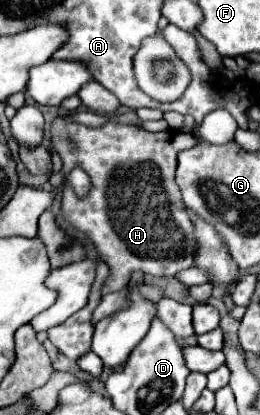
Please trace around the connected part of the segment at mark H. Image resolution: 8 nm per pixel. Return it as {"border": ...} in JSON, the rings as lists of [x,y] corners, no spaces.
{"border":[[[58,117],[52,123],[52,147],[62,157],[62,171],[70,173],[74,167],[82,167],[92,179],[92,189],[84,199],[78,199],[66,187],[62,193],[62,215],[92,241],[100,253],[98,257],[110,269],[102,297],[124,289],[134,271],[154,277],[176,277],[194,265],[198,251],[196,233],[174,181],[178,151],[194,145],[194,135],[172,129],[150,133],[134,125],[116,123],[86,127],[68,121],[68,117]]]}

